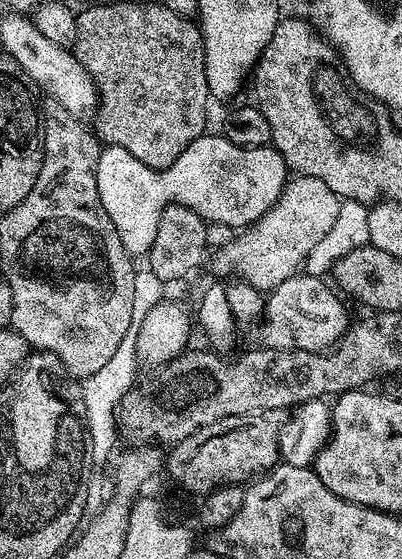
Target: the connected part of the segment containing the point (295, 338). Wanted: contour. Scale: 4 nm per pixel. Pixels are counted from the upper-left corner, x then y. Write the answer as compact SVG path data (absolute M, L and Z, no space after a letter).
M296 274L270 291L263 304L260 343L267 348L298 348L308 352L324 353L332 349L348 333L351 319L325 282L308 274Z

